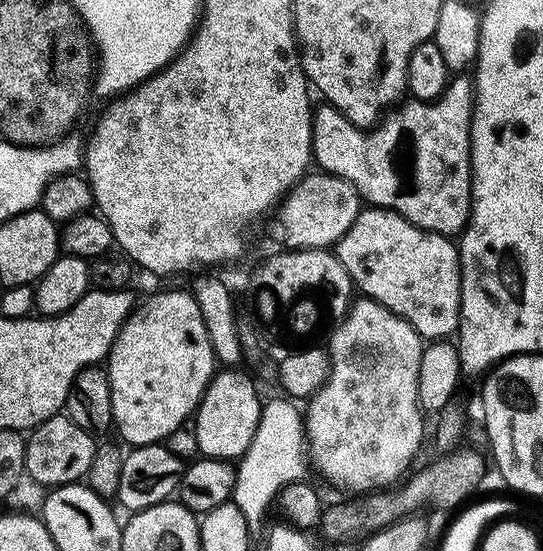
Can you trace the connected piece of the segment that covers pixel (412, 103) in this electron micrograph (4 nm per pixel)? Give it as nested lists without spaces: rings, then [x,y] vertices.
[[[471,75],[460,76],[457,80],[455,77],[449,83],[447,91],[444,92],[444,96],[440,100],[425,102],[409,99],[407,102],[401,103],[399,107],[389,112],[380,124],[369,127],[367,130],[361,125],[350,123],[337,108],[320,106],[315,109],[312,122],[312,155],[318,168],[320,164],[319,171],[321,173],[337,176],[346,182],[350,182],[350,186],[354,186],[357,197],[363,203],[365,200],[365,205],[397,212],[402,218],[406,218],[411,224],[418,226],[422,230],[433,232],[439,236],[456,238],[468,227],[468,220],[472,216],[472,115],[475,109],[476,94],[474,91],[474,80]]]

